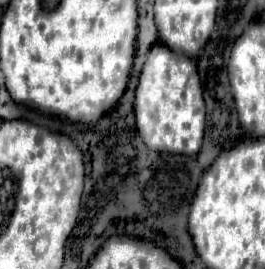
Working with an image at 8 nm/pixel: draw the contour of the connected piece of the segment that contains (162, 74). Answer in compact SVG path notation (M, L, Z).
M155 44L147 54L139 78L135 116L139 136L147 148L167 154L197 156L205 134L205 100L195 62L173 54L163 44Z

